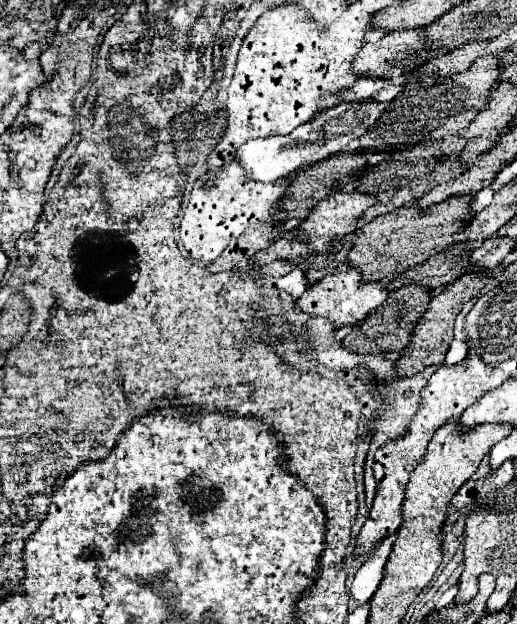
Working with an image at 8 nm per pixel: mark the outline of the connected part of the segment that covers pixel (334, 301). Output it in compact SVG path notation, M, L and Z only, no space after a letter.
M350 268L346 272L330 274L326 278L322 278L320 282L312 284L298 298L298 306L310 316L324 316L324 318L332 320L338 328L342 328L346 324L356 324L362 318L366 318L368 312L378 308L388 298L388 294L390 294L390 290L386 286L382 286L380 282L366 282L362 278L360 268Z

